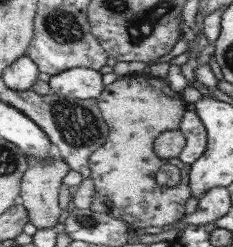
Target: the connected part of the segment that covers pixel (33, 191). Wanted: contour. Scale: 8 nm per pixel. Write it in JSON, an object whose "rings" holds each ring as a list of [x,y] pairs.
{"rings":[[[30,156],[25,157],[27,169],[21,175],[18,202],[26,210],[28,223],[36,229],[51,229],[60,216],[57,191],[68,165],[63,159],[37,161]]]}

